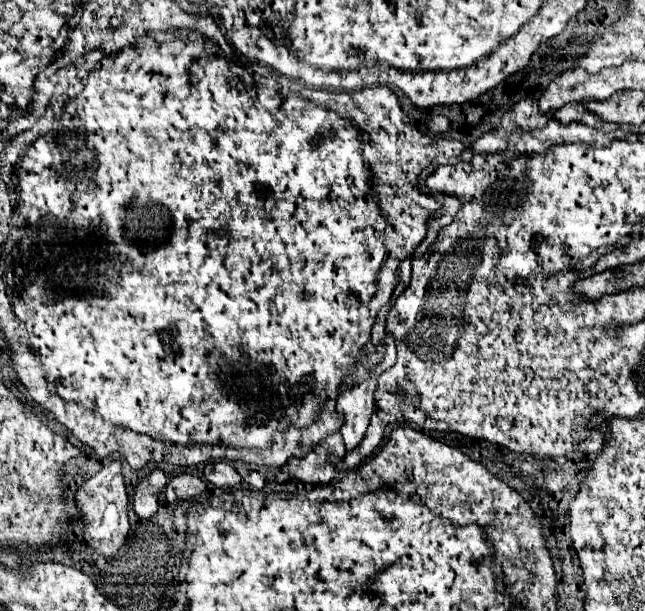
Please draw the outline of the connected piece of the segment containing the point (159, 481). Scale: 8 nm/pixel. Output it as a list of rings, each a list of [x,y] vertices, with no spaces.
[[[154,470],[136,486],[132,504],[134,504],[134,512],[138,514],[138,518],[146,520],[158,512],[158,496],[166,488],[166,482],[168,482],[166,474],[162,470]]]

